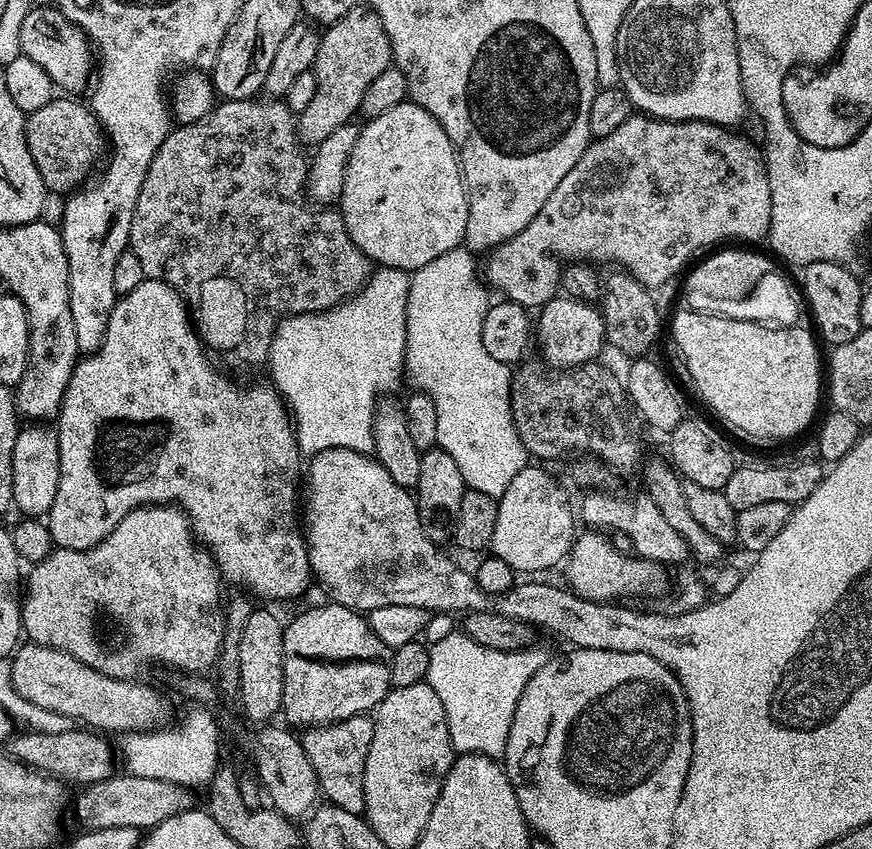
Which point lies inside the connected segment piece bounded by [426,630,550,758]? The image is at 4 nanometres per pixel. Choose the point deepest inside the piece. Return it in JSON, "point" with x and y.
{"point":[479,687]}

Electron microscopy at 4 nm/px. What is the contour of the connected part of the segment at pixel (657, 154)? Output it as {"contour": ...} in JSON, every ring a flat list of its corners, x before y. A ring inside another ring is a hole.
{"contour":[[643,114,629,116,626,122,622,122,622,126,618,126,618,130,593,139,589,143,582,158,578,158,574,170,570,170,570,174,566,174,566,178,562,178,562,182,558,182,554,194,550,194,550,198,546,198,546,206,542,206,542,210,538,210,538,214,534,214,534,222,530,222,530,226,526,226,526,230,514,234,514,238,502,242,497,248,493,248,491,252,487,253,485,260,488,261,482,264,482,276,487,287,492,290,497,288,503,299,521,304,523,308,539,310,561,291,562,263,560,264,560,260,564,260,563,262,591,262,596,266,612,263,612,266,617,269,628,272,645,288,657,290,656,288,662,287,663,284,670,283,676,275,679,277,689,265,699,261,705,254,711,253,717,246,724,246,729,242,752,246,755,245,752,244,755,240,763,241,768,235,771,222,770,178,765,168,765,161,762,159,761,149,759,147,756,149,746,137,739,136,736,132,739,131,723,124,711,124,701,120,656,120,652,116]]}

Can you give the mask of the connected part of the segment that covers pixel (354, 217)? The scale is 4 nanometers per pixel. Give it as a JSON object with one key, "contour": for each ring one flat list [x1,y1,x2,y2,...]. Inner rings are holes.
{"contour":[[405,102,386,110,386,114,378,114,378,118,368,120,361,127,358,134,358,142,354,142,354,150,350,154,350,162,346,166,346,186,342,186,342,194,338,211,344,217,344,225,358,250,362,250,368,259,377,265,386,268,402,268,415,270,426,266,426,262,434,262,438,254,446,254,446,250,454,250,464,244,464,231,466,230,466,218,468,217,468,192,464,188,464,176,460,172,460,158,456,155,456,148,450,142,446,130,436,119,422,106,411,102]]}

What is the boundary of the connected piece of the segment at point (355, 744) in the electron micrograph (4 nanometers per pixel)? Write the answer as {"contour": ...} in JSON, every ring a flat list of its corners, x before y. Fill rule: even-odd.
{"contour":[[365,714,349,720,340,720,337,724,312,726,303,733,302,743,306,750,306,758,310,758,310,766,314,766,314,774,320,783,323,799,327,803,338,806,342,810,350,810,350,814,361,814,366,806,362,774,366,774,366,754,370,754,370,738,374,738,372,716]]}

